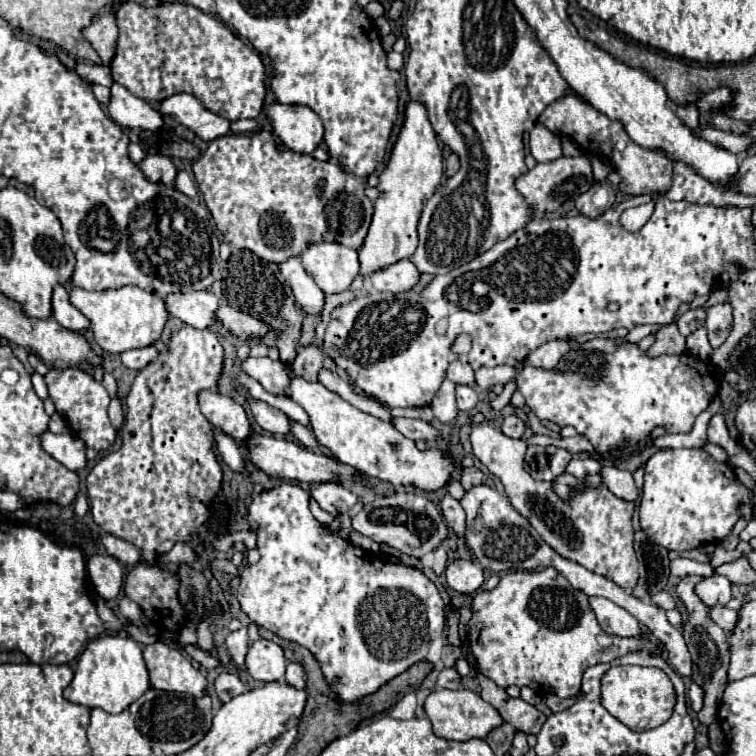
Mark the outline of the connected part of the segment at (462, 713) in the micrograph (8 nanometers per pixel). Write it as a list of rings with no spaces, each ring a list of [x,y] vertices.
[[[437,688],[435,692],[431,692],[425,700],[425,712],[427,718],[433,724],[433,732],[441,738],[447,740],[457,740],[457,742],[465,742],[471,738],[487,738],[487,734],[491,730],[495,730],[497,726],[503,724],[503,718],[499,716],[499,712],[487,704],[479,694],[467,690],[467,688],[459,688],[459,690],[443,690]]]

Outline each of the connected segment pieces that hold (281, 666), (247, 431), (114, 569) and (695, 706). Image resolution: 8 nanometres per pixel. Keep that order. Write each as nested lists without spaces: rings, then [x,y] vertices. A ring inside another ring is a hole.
[[[259,638],[257,642],[251,644],[247,658],[247,672],[259,680],[259,682],[275,682],[281,680],[285,676],[285,666],[287,660],[283,656],[281,646],[277,646],[271,640],[263,640]]]
[[[201,392],[199,394],[199,406],[201,406],[201,412],[203,416],[217,428],[217,430],[223,430],[227,436],[231,436],[235,442],[245,442],[253,436],[253,430],[251,430],[251,422],[245,414],[245,408],[241,404],[237,404],[233,398],[229,396],[221,396],[219,392]]]
[[[93,556],[87,562],[87,574],[95,588],[95,592],[105,598],[113,600],[119,596],[123,584],[123,570],[121,564],[113,556]]]
[[[691,683],[688,690],[688,699],[690,707],[695,711],[699,712],[703,706],[703,689],[696,683]]]

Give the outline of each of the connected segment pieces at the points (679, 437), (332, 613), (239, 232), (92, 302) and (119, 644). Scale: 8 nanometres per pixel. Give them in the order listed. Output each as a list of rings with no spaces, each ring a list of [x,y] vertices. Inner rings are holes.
[[[631,342],[623,344],[613,354],[605,354],[605,360],[607,366],[601,380],[591,380],[579,372],[559,374],[555,370],[525,366],[517,374],[517,390],[539,420],[573,426],[599,454],[647,440],[651,430],[657,426],[663,426],[669,432],[653,440],[657,448],[701,448],[707,442],[707,424],[721,408],[721,402],[715,396],[719,390],[717,370],[711,370],[709,362],[701,362],[689,352],[649,358],[637,344]]]
[[[283,482],[257,494],[249,506],[249,526],[257,528],[261,560],[239,572],[241,584],[237,600],[243,612],[257,626],[309,648],[341,700],[355,702],[361,696],[377,692],[385,682],[423,660],[429,642],[443,634],[445,602],[437,586],[421,570],[383,562],[317,522],[309,510],[309,492],[299,484]]]
[[[259,130],[253,134],[227,134],[215,138],[209,148],[193,162],[193,174],[199,184],[199,190],[203,192],[205,204],[211,210],[215,226],[219,228],[223,238],[229,244],[237,248],[247,248],[259,258],[275,264],[283,264],[283,260],[299,256],[303,248],[323,242],[323,234],[327,228],[325,206],[331,198],[335,198],[335,194],[347,192],[357,196],[363,202],[363,214],[371,214],[371,200],[365,196],[365,186],[357,182],[355,176],[347,174],[341,166],[333,162],[319,162],[307,154],[291,150],[279,152],[273,134],[267,130]]]
[[[131,284],[123,288],[115,288],[115,290],[103,290],[103,292],[89,292],[83,288],[75,288],[71,292],[71,304],[91,320],[95,342],[103,350],[115,352],[115,354],[159,342],[163,326],[171,318],[163,298]]]
[[[103,634],[87,644],[77,660],[77,670],[63,696],[87,708],[101,708],[107,714],[119,714],[149,690],[149,674],[141,656],[141,646],[127,634]]]

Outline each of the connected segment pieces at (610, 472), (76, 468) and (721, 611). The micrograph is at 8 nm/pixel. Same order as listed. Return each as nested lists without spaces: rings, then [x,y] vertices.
[[[605,466],[601,472],[601,480],[605,486],[619,498],[623,500],[635,500],[637,498],[637,486],[633,482],[633,474],[627,470],[619,470],[613,466]]]
[[[45,432],[41,436],[43,448],[59,460],[63,466],[67,466],[73,472],[81,472],[87,466],[87,456],[85,456],[85,442],[75,434],[53,434]]]
[[[713,606],[713,608],[711,608],[711,618],[713,618],[713,622],[715,622],[717,626],[721,626],[727,634],[731,634],[733,628],[735,628],[735,624],[739,622],[739,612],[729,610],[729,608],[725,608],[725,606]]]

